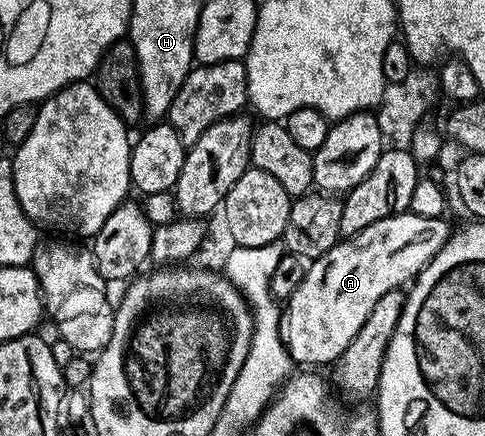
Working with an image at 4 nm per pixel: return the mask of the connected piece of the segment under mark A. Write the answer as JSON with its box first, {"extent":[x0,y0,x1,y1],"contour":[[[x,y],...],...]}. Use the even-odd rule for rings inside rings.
{"extent":[281,211,451,364],"contour":[[[403,211],[342,238],[329,252],[312,260],[309,268],[304,268],[301,283],[281,312],[281,343],[294,364],[336,363],[343,349],[351,345],[355,333],[359,333],[363,321],[367,321],[379,297],[404,288],[416,279],[435,253],[443,249],[451,234],[447,220],[445,217],[419,217],[413,211]]]}

